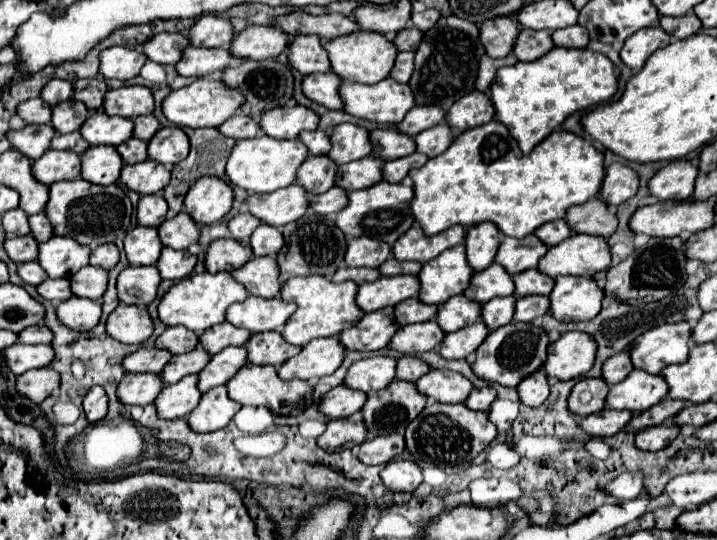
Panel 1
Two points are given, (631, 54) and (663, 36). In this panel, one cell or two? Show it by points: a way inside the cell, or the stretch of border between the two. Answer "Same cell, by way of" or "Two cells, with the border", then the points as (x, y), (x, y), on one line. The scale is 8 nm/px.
Same cell, by way of (642, 42)

